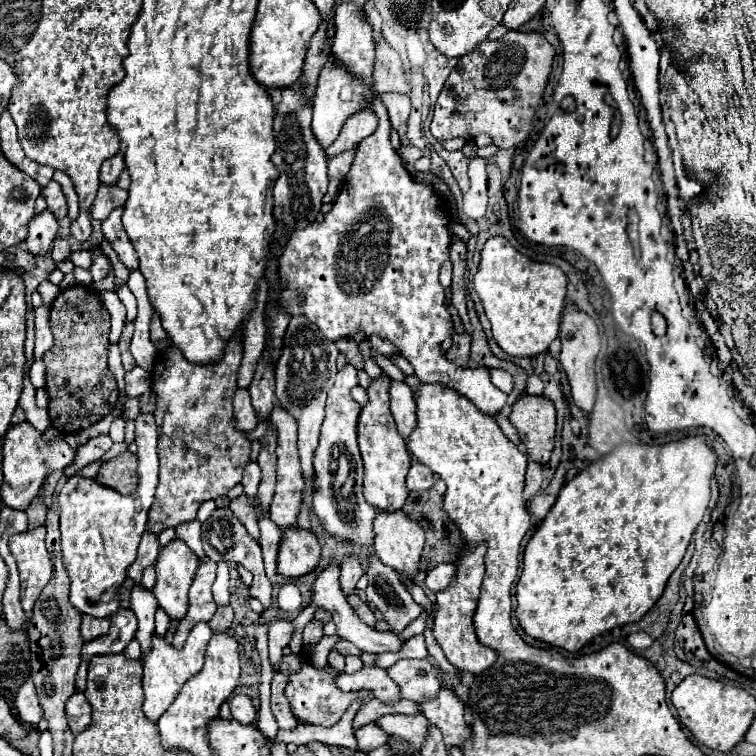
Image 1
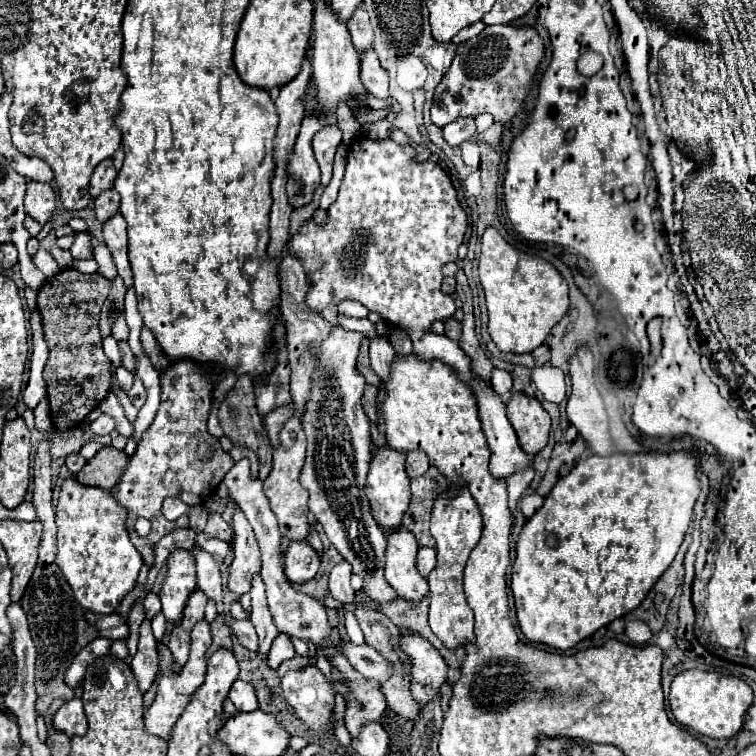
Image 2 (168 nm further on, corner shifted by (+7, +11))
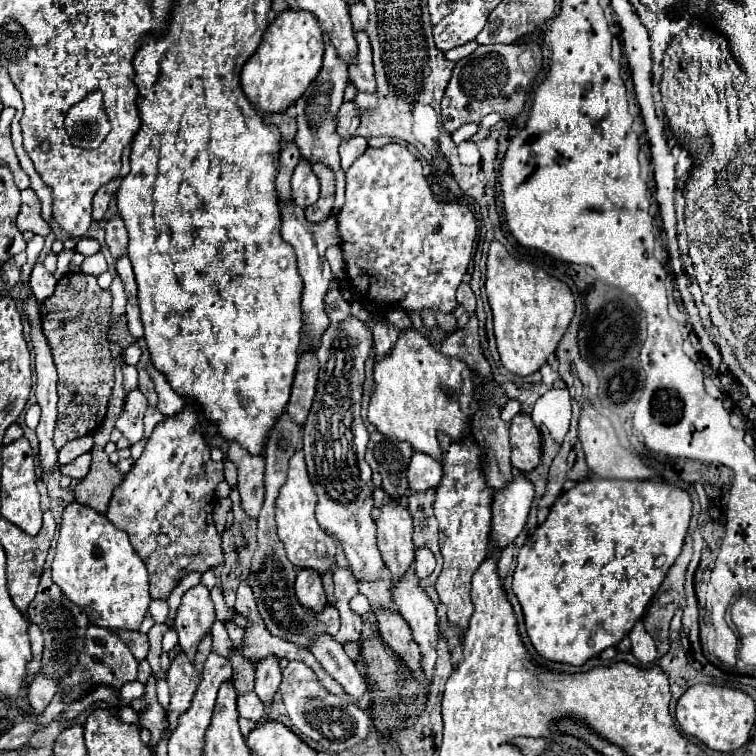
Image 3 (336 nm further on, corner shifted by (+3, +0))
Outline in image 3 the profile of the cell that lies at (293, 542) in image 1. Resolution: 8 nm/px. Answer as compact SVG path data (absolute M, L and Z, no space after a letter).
M299 569L295 579L295 595L303 607L311 607L315 611L323 611L327 601L319 573L309 569Z

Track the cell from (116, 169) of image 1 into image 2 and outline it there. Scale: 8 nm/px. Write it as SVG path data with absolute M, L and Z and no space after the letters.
M111 158L103 160L103 162L95 168L95 172L93 172L93 176L91 176L91 188L89 188L89 194L91 194L93 198L97 198L101 192L113 188L115 176L117 176L117 170L113 168Z

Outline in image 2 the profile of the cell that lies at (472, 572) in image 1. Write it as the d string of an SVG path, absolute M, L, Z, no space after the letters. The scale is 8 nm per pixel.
M451 484L445 490L445 496L433 504L431 512L431 534L437 540L437 566L427 576L431 588L431 610L429 610L429 624L431 630L441 638L447 648L457 648L465 642L473 642L473 610L465 602L463 594L463 568L477 546L479 536L483 530L483 518L477 508L477 502L465 488L465 484Z

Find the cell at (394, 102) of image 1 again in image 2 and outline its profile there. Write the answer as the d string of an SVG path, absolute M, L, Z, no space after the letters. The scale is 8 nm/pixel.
M375 50L361 54L361 82L365 84L365 90L371 92L377 98L389 98L389 76L381 68Z

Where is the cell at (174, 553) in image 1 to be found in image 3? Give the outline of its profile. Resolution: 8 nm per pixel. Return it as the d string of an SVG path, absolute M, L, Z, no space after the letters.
M195 585L189 591L185 591L173 623L173 629L179 635L179 645L185 651L185 655L193 659L201 635L207 635L211 631L213 621L215 611L213 601L209 597L209 589L203 585Z

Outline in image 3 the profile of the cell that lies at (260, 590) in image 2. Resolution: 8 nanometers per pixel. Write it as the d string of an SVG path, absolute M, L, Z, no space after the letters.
M267 655L255 665L255 693L269 703L281 683L281 667L275 655Z

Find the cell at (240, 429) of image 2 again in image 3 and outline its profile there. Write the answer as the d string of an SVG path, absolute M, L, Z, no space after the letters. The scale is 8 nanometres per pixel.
M229 443L227 459L231 459L239 471L241 507L247 515L257 517L265 497L265 453L251 455L237 443Z

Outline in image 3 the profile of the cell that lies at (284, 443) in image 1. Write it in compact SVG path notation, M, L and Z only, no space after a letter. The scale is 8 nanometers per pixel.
M295 451L291 461L289 461L289 473L285 485L279 489L279 495L275 499L275 521L277 521L277 535L285 543L287 557L289 561L299 567L299 569L315 569L319 573L331 569L337 569L335 563L335 551L337 543L333 537L329 537L325 531L315 521L315 491L309 483L305 461L303 461L303 451Z

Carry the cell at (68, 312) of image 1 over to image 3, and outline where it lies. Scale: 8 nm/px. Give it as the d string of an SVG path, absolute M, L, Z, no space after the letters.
M67 273L59 279L55 293L41 303L41 325L59 373L59 415L55 447L93 433L103 423L113 387L113 363L107 341L111 319L111 291L103 291L93 275Z

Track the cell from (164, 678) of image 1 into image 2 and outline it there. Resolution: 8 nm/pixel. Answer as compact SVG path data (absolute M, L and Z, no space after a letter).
M201 620L195 628L193 628L193 634L191 634L191 654L189 654L189 662L183 666L181 672L171 672L171 654L167 650L165 644L159 644L157 650L159 650L159 658L161 658L161 672L163 676L159 678L159 690L157 690L157 698L155 702L151 704L151 708L147 710L145 714L145 728L163 738L163 740L169 740L169 736L173 734L173 724L177 724L177 716L181 716L181 710L185 710L185 704L189 704L193 692L205 682L205 668L207 668L207 650L211 646L211 628L205 620Z

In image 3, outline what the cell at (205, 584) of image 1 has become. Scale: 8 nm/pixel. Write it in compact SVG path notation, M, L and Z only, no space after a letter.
M205 635L197 645L195 661L191 661L185 653L179 653L173 659L173 663L167 671L167 685L171 691L171 703L169 703L171 727L175 727L177 715L181 715L181 711L189 709L193 691L197 689L197 679L201 675L201 667L205 663L205 655L209 655L209 651L211 651L211 635Z

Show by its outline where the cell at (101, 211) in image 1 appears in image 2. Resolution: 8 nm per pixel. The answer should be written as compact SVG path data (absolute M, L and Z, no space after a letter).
M105 190L101 192L101 196L95 198L95 216L97 220L103 224L105 220L109 220L109 216L115 216L119 212L119 194L117 190Z

